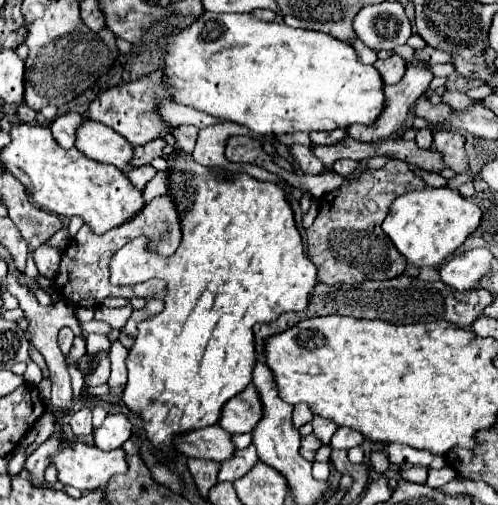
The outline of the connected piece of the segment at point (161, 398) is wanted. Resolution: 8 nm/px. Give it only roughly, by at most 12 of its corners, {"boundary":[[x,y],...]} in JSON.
{"boundary":[[167,170],[183,242],[111,282],[167,282],[121,400],[165,454],[251,382],[253,326],[309,306],[285,192]]}

